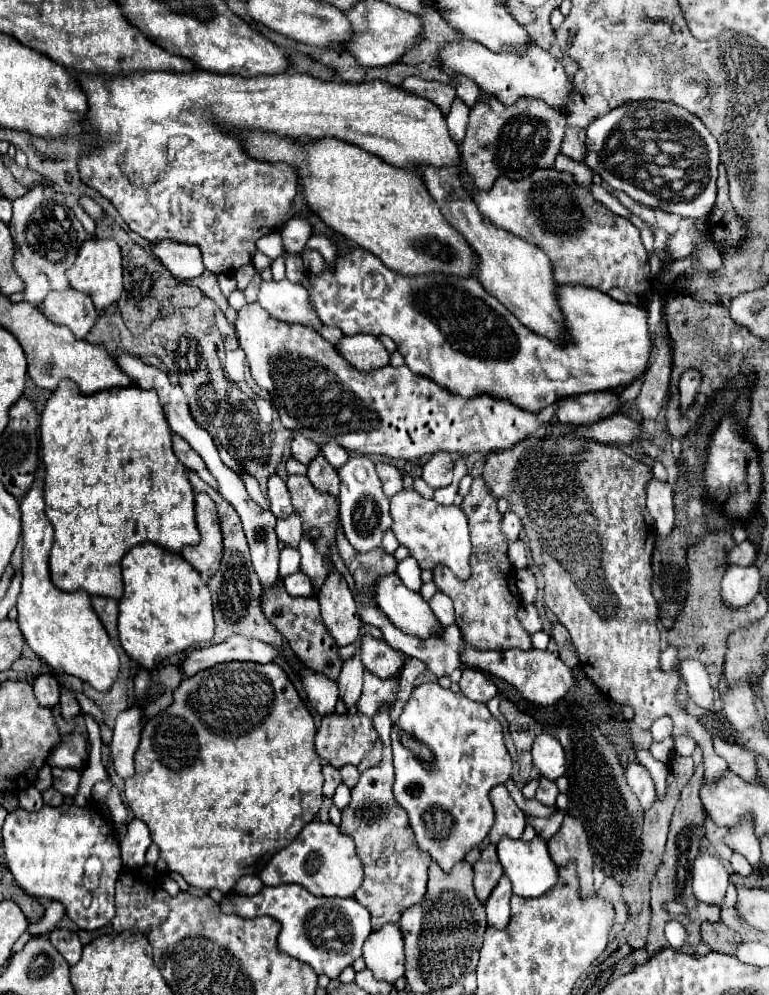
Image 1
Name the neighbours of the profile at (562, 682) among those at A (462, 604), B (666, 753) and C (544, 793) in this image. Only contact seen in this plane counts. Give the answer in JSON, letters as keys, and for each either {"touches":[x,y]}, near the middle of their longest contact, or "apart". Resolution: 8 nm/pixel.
{"A":{"touches":[496,650]},"B":"apart","C":"apart"}

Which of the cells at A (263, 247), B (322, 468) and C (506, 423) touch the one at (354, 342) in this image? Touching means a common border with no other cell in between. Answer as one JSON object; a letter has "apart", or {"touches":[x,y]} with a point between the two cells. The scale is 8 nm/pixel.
{"A":"apart","B":"apart","C":{"touches":[355,366]}}

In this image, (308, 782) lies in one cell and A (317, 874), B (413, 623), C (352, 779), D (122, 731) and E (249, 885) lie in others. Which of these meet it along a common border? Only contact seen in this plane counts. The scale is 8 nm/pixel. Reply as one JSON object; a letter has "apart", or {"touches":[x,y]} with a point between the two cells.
{"A":{"touches":[286,846]},"B":"apart","C":"apart","D":{"touches":[135,752]},"E":{"touches":[243,876]}}

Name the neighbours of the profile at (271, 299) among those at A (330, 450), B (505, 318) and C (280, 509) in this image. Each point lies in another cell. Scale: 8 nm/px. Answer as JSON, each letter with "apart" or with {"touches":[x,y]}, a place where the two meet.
{"A":"apart","B":{"touches":[312,303]},"C":"apart"}

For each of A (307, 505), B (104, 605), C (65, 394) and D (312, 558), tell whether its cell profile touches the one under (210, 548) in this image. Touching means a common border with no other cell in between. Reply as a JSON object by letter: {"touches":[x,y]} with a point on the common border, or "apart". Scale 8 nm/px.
{"A":"apart","B":"apart","C":{"touches":[196,525]},"D":"apart"}

